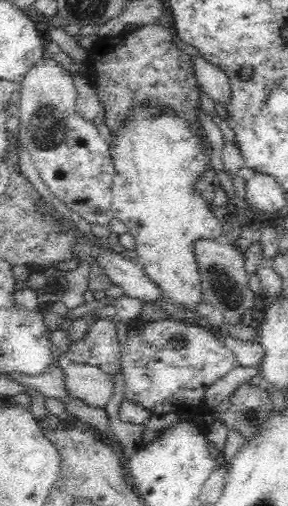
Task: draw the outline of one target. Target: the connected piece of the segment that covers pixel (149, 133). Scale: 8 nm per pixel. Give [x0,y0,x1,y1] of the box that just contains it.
[109,100,224,310]

